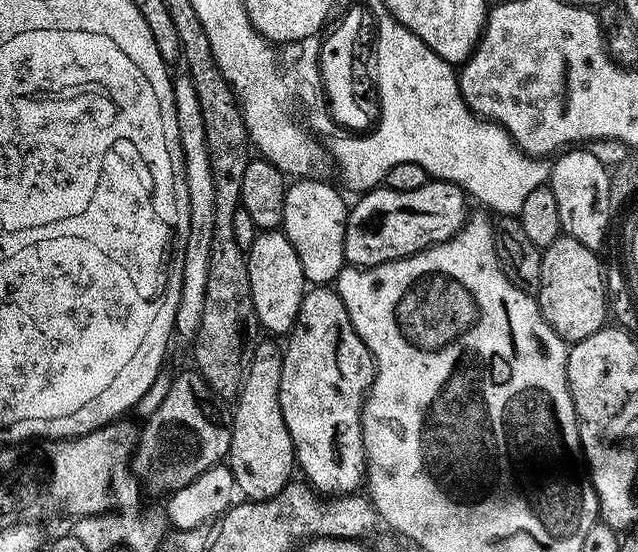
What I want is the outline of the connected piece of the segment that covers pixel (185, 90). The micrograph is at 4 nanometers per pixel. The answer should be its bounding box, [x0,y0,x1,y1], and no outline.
[173,74,215,342]

